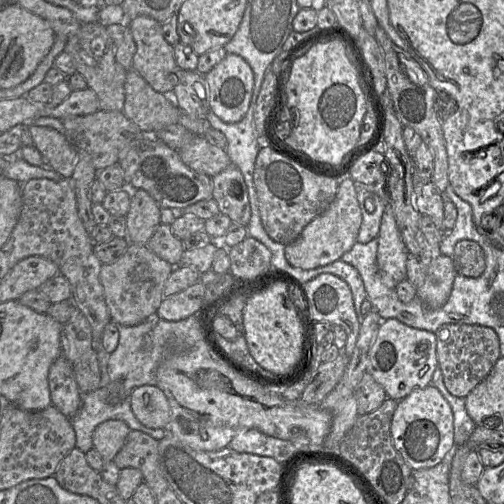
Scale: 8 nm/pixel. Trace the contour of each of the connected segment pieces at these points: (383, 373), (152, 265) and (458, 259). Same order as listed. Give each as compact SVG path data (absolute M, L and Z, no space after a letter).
M387 319L382 320L370 348L366 372L383 387L387 397L400 401L413 390L430 385L437 364L435 333Z
M130 243L124 254L111 264L103 264L100 281L112 322L134 326L154 317L163 297L165 283L174 267L158 257L146 245Z
M460 240L457 242L452 259L456 272L469 278L480 277L486 267L482 248L472 240Z

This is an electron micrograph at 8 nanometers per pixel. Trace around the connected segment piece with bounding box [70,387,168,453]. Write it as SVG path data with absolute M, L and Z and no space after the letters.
M99 387L89 393L81 393L81 403L78 412L70 418L76 435L78 449L86 453L93 448L92 437L96 427L109 419L124 421L131 430L144 432L155 440L162 440L167 436L166 429L153 429L144 426L133 414L130 398L119 405L106 403L108 389Z

